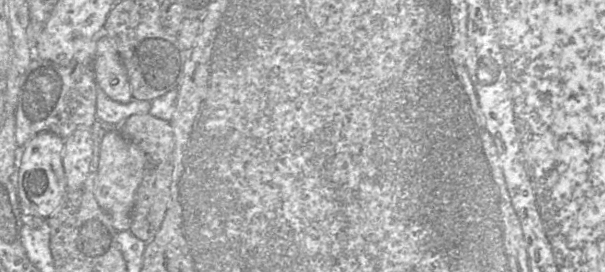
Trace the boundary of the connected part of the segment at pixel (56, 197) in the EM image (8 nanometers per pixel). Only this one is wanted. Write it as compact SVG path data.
M41 133L23 147L17 170L17 197L24 213L47 219L59 208L67 192L62 164L64 140L53 133Z

